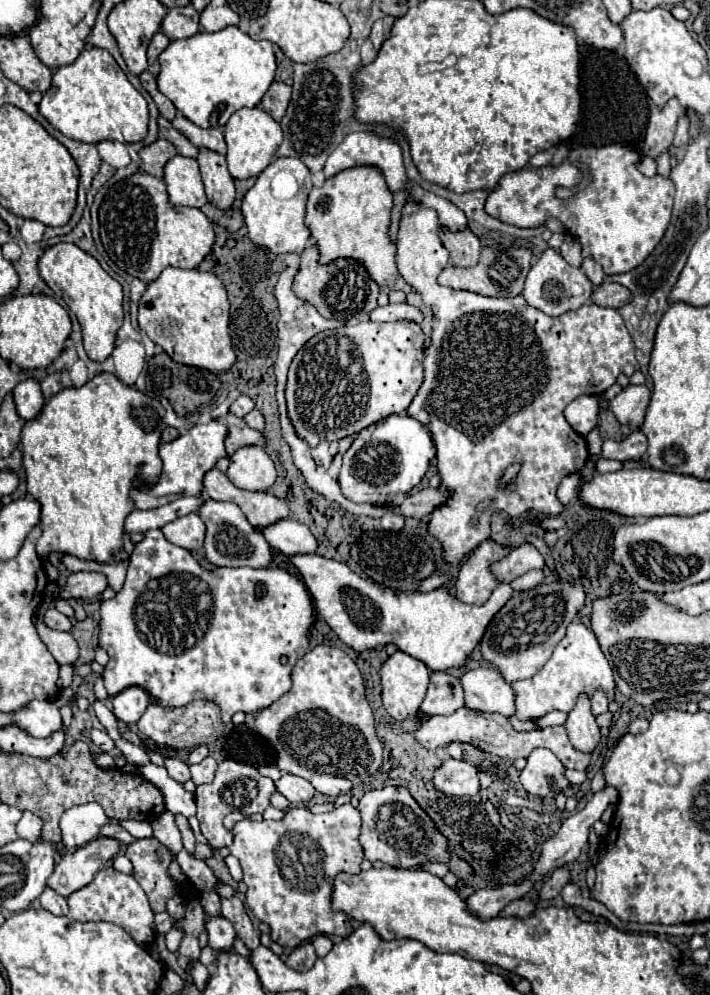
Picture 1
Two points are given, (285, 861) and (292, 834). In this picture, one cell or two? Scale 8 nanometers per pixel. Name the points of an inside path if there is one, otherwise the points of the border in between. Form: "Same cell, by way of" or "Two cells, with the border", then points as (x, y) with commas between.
Same cell, by way of (279, 853)

